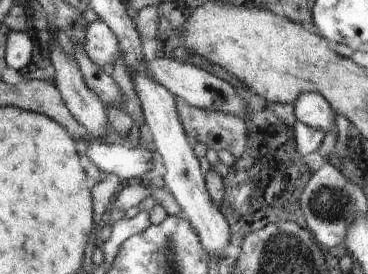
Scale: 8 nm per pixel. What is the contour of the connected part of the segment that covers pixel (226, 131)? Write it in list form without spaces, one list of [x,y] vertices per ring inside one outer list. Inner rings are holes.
[[[177,99],[177,112],[192,144],[198,141],[218,151],[226,149],[236,159],[246,149],[248,132],[245,121],[216,110],[205,110]]]

